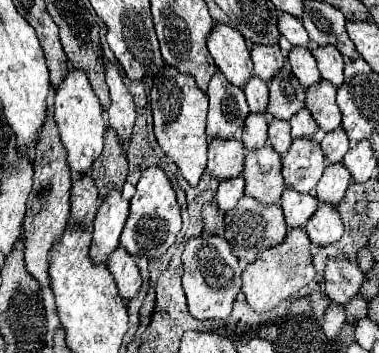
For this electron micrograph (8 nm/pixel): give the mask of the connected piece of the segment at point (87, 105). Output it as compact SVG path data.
M72 69L66 73L66 79L62 79L62 83L56 87L56 97L54 97L54 119L58 123L58 131L60 131L60 139L68 151L68 163L70 163L70 171L74 175L80 173L88 173L92 163L98 159L98 155L102 153L102 145L104 145L104 131L108 127L106 119L104 119L104 109L98 101L98 97L94 95L88 77L84 71Z

